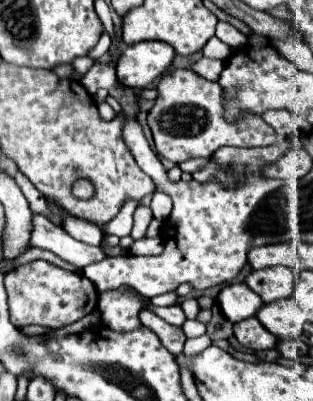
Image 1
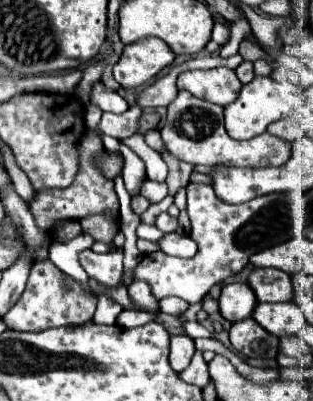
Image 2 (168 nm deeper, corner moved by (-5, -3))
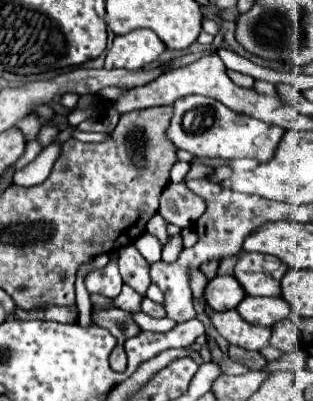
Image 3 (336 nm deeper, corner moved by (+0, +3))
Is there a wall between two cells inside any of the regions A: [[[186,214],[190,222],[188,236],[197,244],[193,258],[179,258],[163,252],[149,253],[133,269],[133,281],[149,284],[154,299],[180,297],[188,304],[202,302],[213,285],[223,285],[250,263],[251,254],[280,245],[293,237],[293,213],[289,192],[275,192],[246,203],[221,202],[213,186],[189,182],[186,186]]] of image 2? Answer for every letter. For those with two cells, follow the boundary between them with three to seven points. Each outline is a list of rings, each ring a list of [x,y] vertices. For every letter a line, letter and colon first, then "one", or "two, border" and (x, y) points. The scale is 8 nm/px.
A: one

